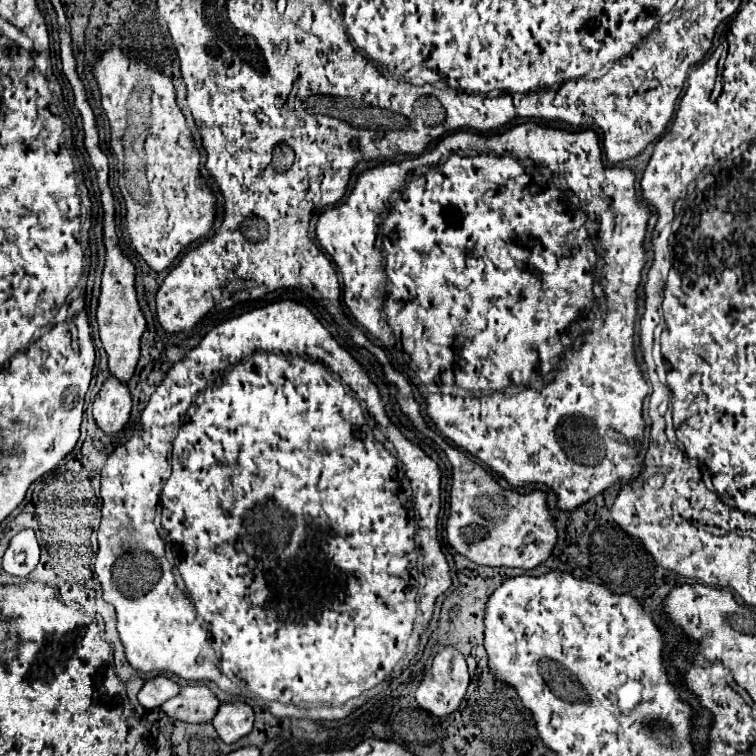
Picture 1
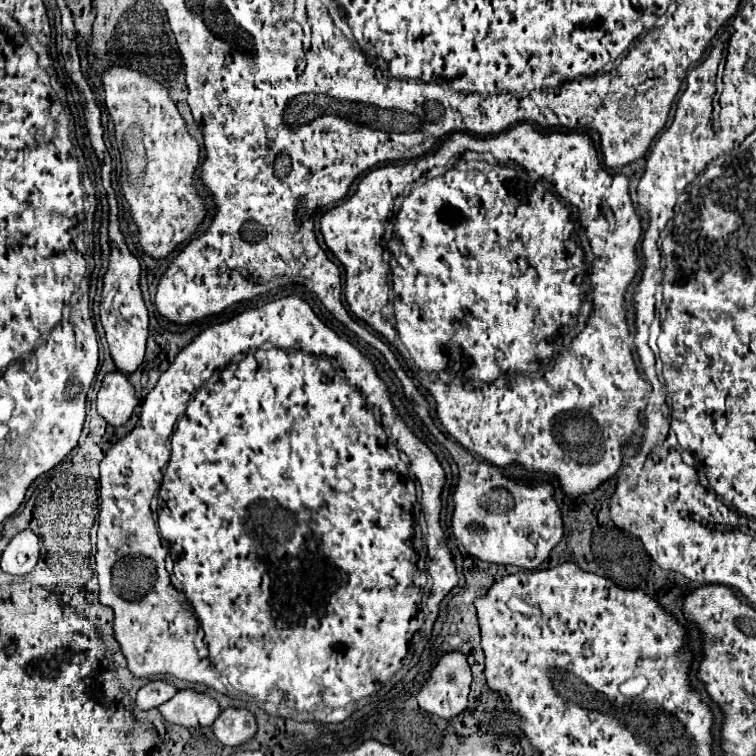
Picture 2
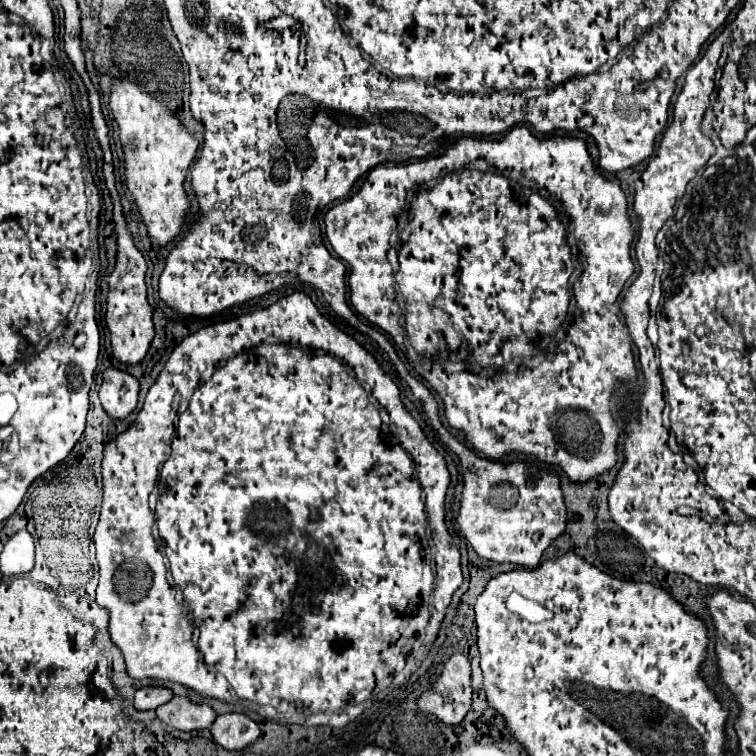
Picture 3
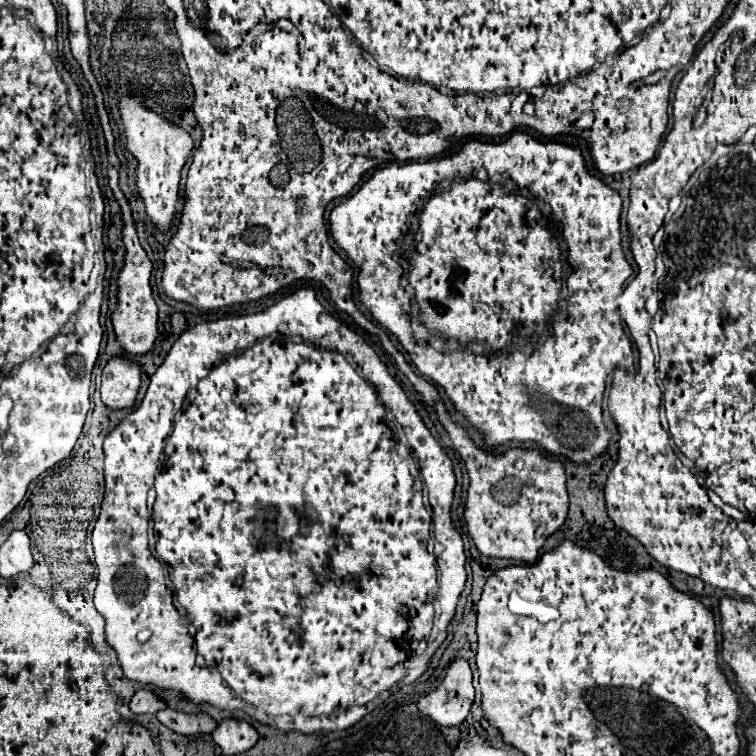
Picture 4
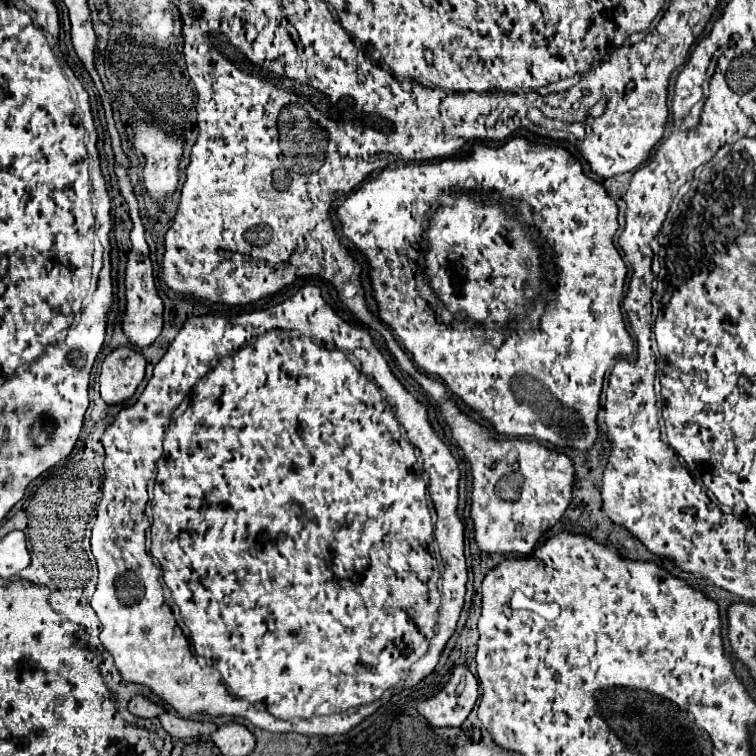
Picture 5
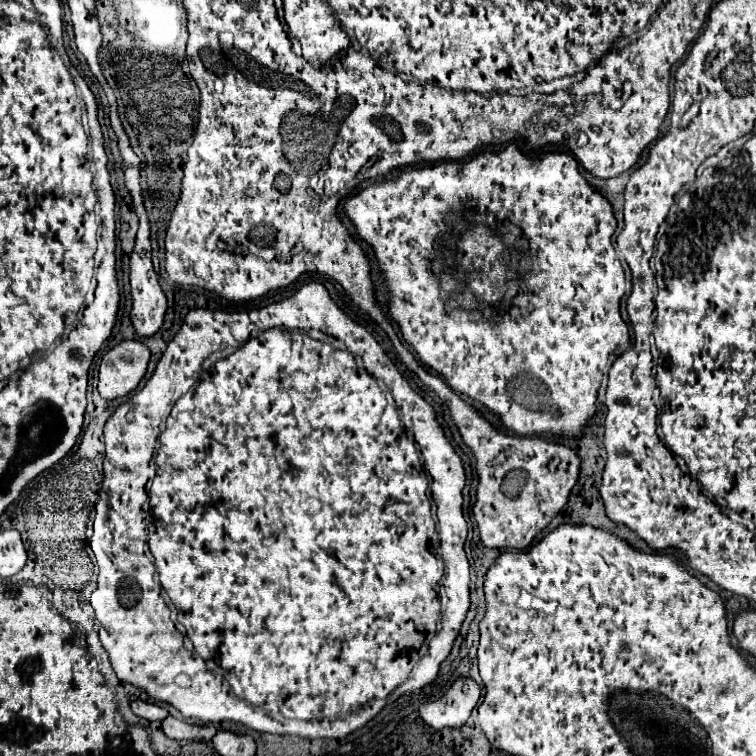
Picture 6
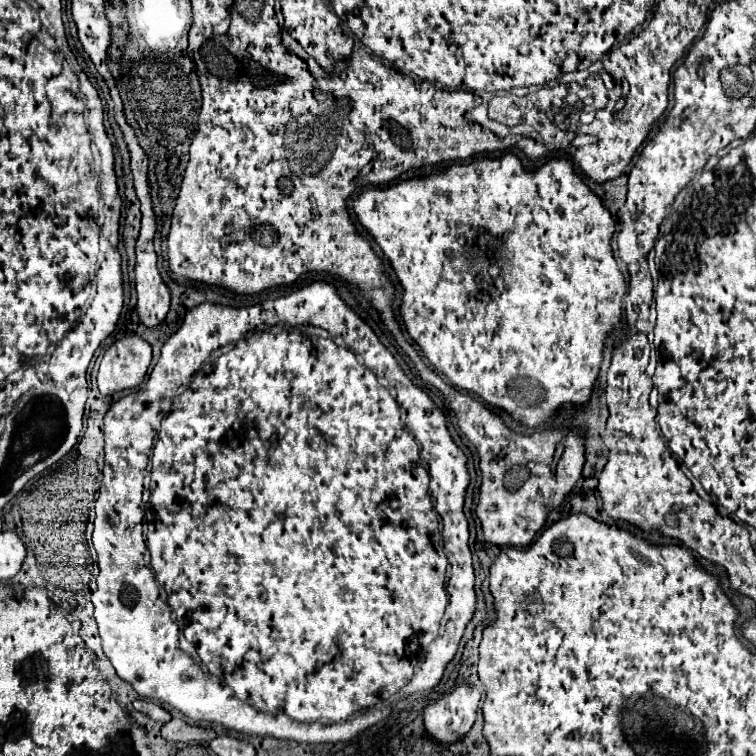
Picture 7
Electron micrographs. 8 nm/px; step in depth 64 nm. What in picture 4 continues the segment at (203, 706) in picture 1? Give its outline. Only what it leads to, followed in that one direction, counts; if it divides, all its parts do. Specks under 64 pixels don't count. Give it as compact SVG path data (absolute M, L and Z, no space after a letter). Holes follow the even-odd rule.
M166 708L156 714L156 718L176 734L190 736L190 734L208 734L216 728L216 720L208 714L186 714L182 710Z

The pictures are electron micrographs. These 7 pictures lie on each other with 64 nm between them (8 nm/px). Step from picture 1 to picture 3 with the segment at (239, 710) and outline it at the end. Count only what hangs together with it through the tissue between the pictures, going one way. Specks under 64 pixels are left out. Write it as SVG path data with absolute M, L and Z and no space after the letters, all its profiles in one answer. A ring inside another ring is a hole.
M244 714L218 716L210 732L216 744L220 744L224 750L230 750L230 752L244 750L246 746L254 744L260 736L258 724Z

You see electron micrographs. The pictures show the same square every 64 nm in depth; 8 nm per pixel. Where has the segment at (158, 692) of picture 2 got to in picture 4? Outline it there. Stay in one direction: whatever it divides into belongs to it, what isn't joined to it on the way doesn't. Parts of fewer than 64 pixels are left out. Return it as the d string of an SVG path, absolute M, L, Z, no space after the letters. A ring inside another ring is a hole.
M138 690L130 700L130 710L134 714L156 714L166 708L166 702L154 696L150 690Z

